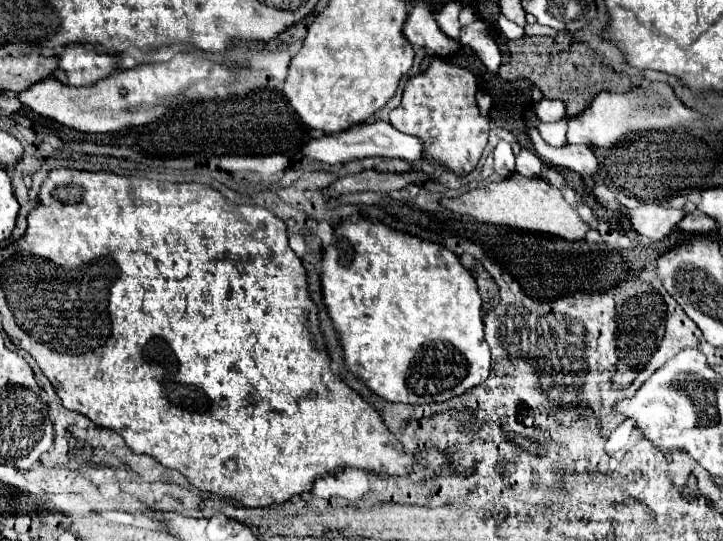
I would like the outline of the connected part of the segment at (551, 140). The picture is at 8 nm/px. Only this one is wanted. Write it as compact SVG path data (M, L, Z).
M558 121L558 123L540 123L538 125L538 133L542 135L542 139L552 145L552 147L562 147L566 145L566 121Z

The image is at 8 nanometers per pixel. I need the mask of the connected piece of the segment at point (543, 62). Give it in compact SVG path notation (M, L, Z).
M520 37L508 43L510 47L510 61L504 63L500 67L500 77L506 81L518 79L518 77L526 77L530 81L534 81L544 97L548 99L560 99L566 103L568 115L576 117L580 115L596 97L596 93L608 89L608 91L618 91L624 93L628 91L628 79L624 77L610 77L612 73L606 71L604 63L600 61L600 57L588 49L588 45L584 43L572 43L566 51L562 51L560 55L550 55L552 49L552 39L550 37Z

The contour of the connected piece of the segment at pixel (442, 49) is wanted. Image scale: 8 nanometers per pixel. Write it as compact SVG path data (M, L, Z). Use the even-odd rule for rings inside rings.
M418 1L410 13L408 19L404 23L404 37L416 47L424 47L424 49L432 49L438 55L448 55L448 53L456 53L460 49L460 43L452 41L450 37L444 37L444 33L438 29L428 3L426 1Z

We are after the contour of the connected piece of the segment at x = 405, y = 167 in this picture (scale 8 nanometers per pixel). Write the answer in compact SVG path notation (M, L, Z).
M390 159L382 165L382 171L386 171L386 173L406 173L410 169L412 169L412 165L406 161L400 161L400 159Z

